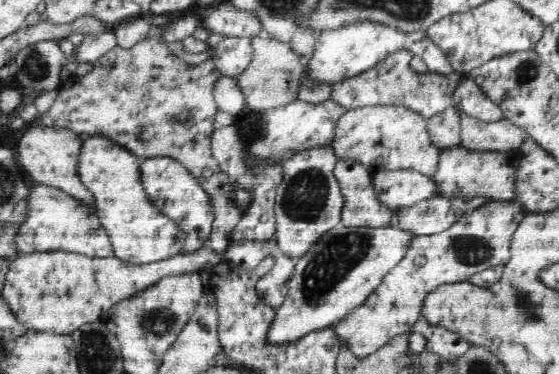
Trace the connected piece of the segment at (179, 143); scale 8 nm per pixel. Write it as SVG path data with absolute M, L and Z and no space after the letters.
M160 36L145 37L133 47L123 49L121 46L103 54L93 68L82 76L69 77L58 87L59 94L47 113L41 114L41 125L49 128L64 128L81 137L105 136L119 143L139 159L152 157L169 157L179 161L183 168L193 174L211 199L211 208L215 214L209 247L215 253L223 255L229 249L233 229L241 222L241 209L230 200L231 179L219 168L211 148L211 134L214 131L215 115L218 106L214 101L214 86L221 77L214 61L209 59L198 65L190 65L181 57L169 51L167 43Z

